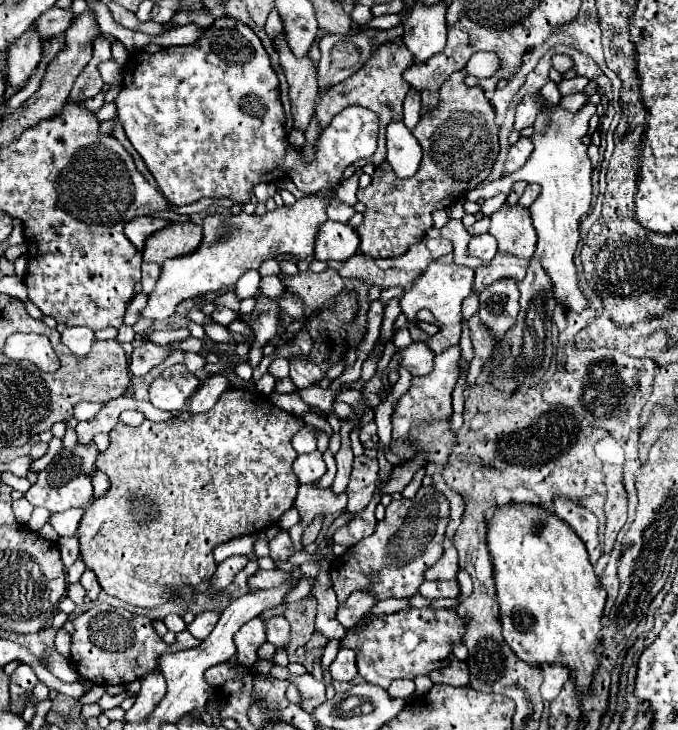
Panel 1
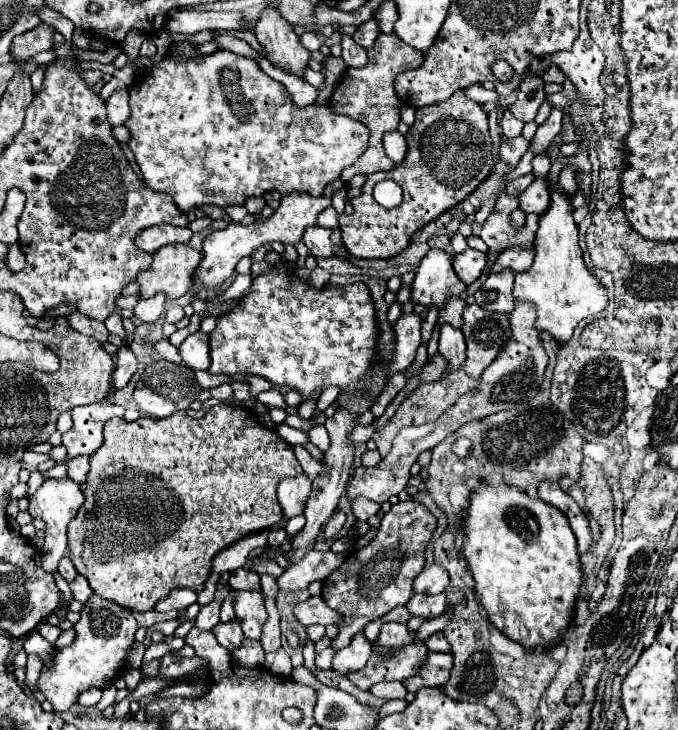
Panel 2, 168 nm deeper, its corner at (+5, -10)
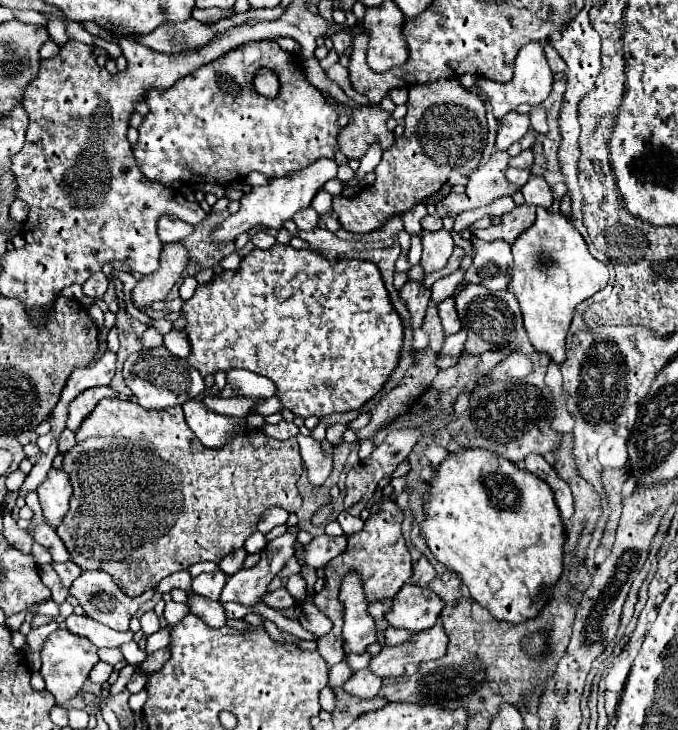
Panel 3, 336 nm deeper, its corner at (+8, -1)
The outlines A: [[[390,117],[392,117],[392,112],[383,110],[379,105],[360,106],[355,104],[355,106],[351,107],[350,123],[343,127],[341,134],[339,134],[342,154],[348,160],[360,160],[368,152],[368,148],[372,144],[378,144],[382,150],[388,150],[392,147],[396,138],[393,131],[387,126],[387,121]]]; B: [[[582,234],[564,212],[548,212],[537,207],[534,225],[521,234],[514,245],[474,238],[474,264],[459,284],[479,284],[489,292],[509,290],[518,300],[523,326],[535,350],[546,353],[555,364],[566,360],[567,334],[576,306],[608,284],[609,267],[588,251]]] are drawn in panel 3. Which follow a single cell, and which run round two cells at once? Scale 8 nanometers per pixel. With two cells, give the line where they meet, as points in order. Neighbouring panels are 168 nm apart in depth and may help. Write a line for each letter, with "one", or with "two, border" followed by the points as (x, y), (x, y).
A: one
B: two, border (511, 245), (510, 253), (512, 258), (507, 289)

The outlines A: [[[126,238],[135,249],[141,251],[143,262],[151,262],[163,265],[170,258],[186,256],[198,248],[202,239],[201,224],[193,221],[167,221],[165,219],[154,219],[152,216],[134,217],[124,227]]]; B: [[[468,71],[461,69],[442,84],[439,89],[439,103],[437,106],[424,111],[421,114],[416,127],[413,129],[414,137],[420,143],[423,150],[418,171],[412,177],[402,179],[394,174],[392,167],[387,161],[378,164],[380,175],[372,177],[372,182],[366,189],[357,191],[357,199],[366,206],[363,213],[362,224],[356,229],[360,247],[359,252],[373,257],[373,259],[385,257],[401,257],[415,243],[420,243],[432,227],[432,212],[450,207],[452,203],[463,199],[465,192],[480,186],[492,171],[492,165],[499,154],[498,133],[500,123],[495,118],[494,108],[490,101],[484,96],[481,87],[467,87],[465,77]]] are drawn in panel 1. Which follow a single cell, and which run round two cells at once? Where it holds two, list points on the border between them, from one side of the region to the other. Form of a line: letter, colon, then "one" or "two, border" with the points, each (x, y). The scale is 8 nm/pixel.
A: two, border (168, 221), (144, 241), (141, 252)
B: one

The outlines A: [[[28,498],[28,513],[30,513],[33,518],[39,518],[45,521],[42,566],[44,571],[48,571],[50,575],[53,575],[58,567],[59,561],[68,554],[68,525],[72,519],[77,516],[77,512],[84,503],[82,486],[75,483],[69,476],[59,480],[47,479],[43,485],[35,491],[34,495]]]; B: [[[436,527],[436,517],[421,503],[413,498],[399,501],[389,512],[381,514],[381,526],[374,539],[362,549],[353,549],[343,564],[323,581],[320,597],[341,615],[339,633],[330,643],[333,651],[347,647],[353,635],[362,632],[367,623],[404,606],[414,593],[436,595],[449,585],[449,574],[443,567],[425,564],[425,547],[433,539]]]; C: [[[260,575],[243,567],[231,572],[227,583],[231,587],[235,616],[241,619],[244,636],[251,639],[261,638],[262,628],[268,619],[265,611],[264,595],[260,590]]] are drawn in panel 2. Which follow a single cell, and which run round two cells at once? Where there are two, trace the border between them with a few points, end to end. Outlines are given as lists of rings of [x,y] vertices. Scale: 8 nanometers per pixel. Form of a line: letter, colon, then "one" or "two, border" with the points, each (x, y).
A: one
B: two, border (426, 566), (413, 579), (411, 586), (414, 592)
C: two, border (232, 590), (246, 590), (259, 590)

